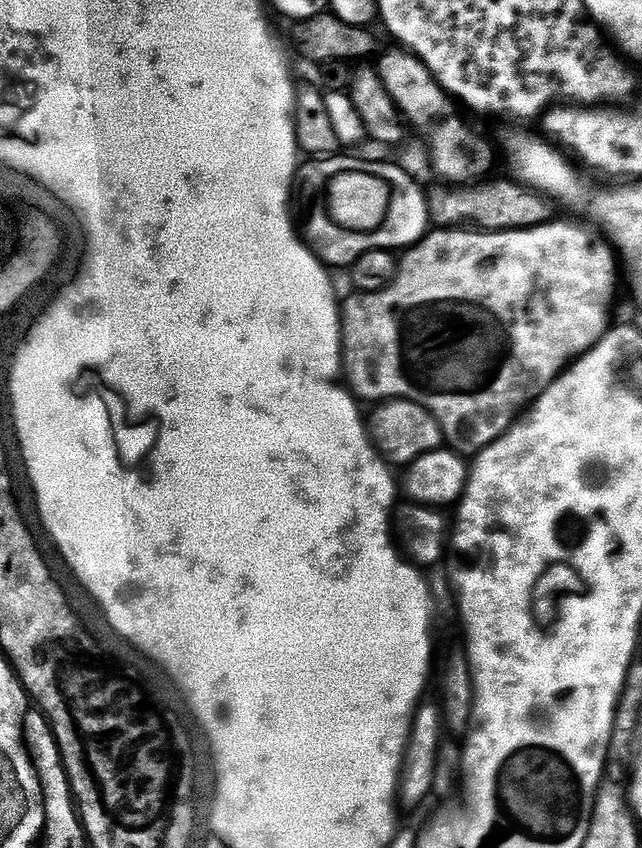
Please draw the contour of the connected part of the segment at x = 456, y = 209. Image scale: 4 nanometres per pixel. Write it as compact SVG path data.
M500 180L497 184L484 184L481 188L468 188L472 186L440 186L444 188L428 188L426 197L428 199L428 219L433 225L439 226L444 230L479 230L482 232L514 232L517 230L527 230L536 228L539 224L547 224L553 219L552 208L553 205L541 193L529 190L527 187L521 186L519 183L511 182L507 184L506 181Z

